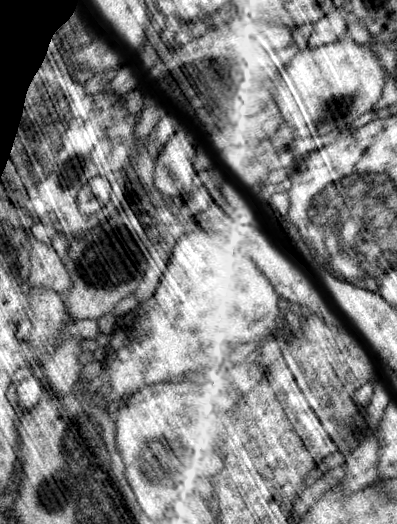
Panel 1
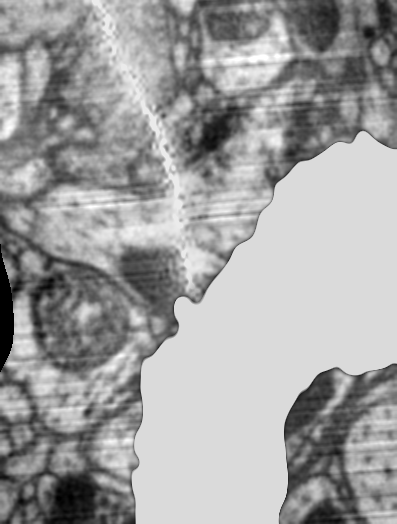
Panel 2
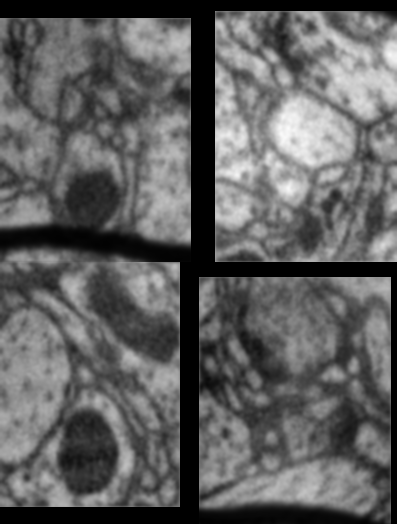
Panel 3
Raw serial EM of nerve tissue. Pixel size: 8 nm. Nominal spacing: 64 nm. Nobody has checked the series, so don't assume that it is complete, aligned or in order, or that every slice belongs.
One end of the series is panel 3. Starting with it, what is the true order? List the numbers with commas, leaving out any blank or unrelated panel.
3, 2, 1

